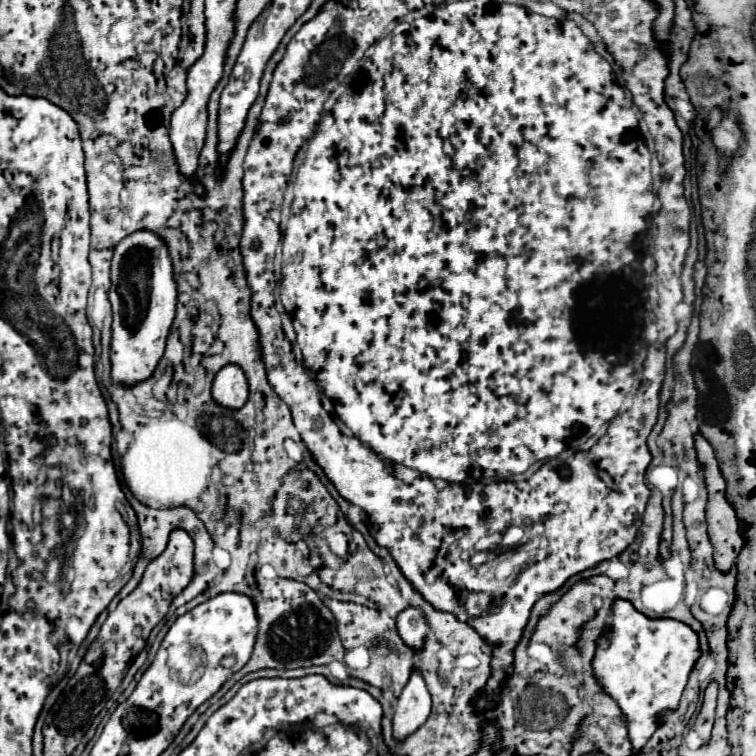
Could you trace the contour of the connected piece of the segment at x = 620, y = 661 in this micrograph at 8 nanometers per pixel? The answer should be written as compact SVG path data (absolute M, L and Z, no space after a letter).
M623 599L615 603L613 621L599 639L599 649L593 659L593 669L597 681L619 703L621 711L625 713L629 721L629 739L635 751L639 751L657 729L657 715L663 709L677 709L681 693L687 685L689 673L697 659L699 659L699 641L697 635L691 631L691 627L675 619L647 619L643 613L635 611L631 603L623 603Z

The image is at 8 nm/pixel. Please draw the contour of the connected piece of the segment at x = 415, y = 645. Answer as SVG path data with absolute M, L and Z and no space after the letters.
M407 607L397 615L397 633L407 647L413 651L421 651L425 645L425 637L429 633L429 623L421 609Z

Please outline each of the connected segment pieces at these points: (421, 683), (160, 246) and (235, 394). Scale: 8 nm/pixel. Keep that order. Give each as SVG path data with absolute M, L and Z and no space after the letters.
M419 669L411 671L411 677L397 697L395 717L393 717L393 735L397 739L407 737L411 731L421 727L431 713L431 695L427 691L425 679Z
M141 229L119 241L111 261L109 301L113 305L111 375L115 383L133 385L153 375L175 319L177 283L173 279L173 263L165 241L157 233Z
M235 363L221 367L213 381L213 399L225 407L241 409L247 403L249 385L243 369Z

